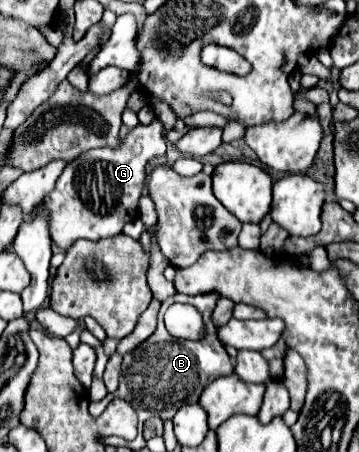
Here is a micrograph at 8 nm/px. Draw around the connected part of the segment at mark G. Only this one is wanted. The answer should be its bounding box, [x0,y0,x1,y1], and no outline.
[43,120,167,250]

